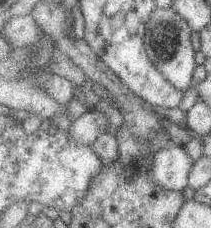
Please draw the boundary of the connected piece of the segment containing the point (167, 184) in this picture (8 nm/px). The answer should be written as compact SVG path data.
M175 144L171 148L159 151L149 167L157 185L169 191L183 192L190 187L191 171L195 163L187 147Z

